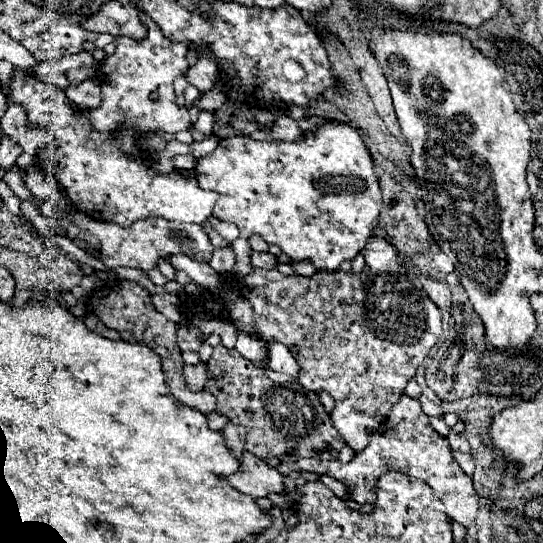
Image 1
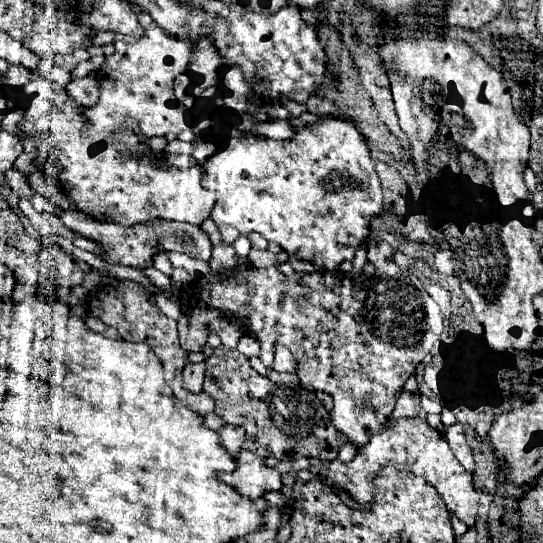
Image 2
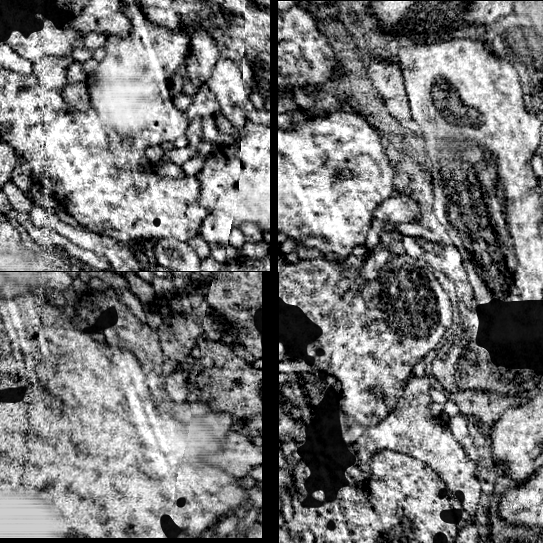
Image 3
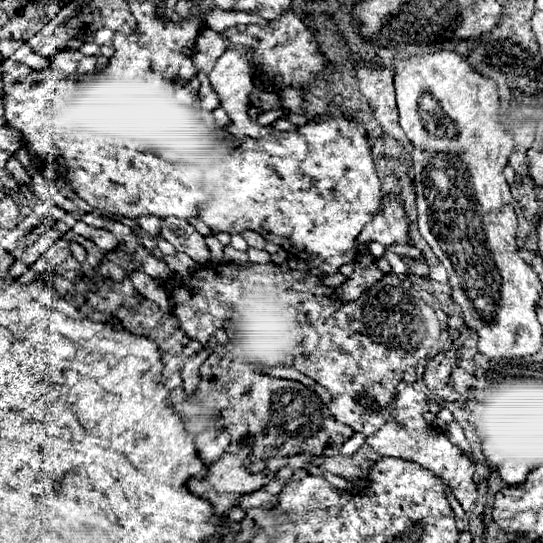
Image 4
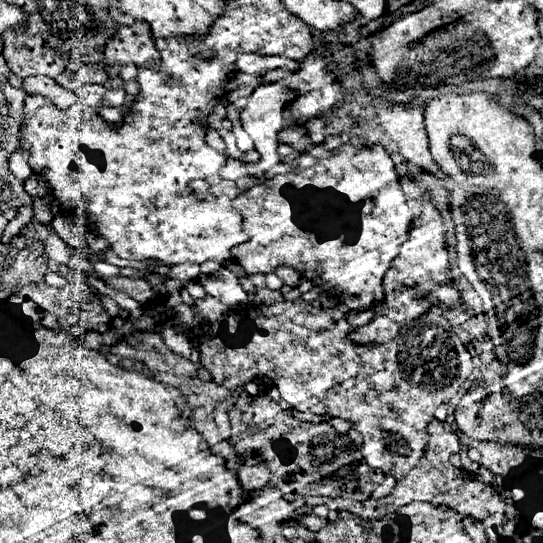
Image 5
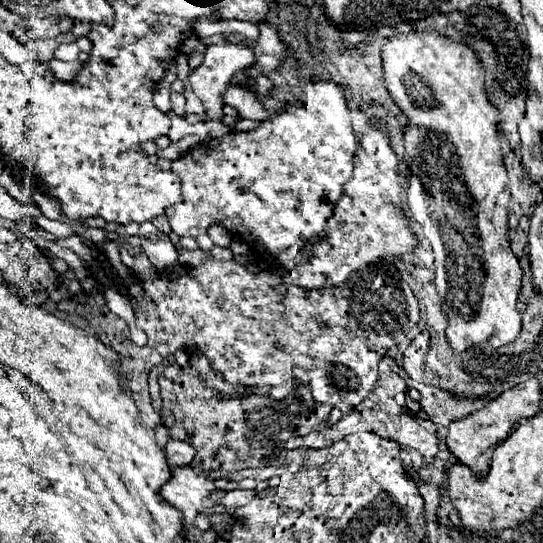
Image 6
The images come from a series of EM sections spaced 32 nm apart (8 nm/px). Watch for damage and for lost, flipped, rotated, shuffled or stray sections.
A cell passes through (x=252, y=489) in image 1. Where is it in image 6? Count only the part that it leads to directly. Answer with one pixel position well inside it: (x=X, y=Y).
(x=186, y=490)

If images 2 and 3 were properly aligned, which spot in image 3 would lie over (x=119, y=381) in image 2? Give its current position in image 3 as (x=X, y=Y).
(x=102, y=386)

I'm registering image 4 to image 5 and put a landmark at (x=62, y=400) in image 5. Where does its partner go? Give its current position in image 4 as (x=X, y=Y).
(x=30, y=353)

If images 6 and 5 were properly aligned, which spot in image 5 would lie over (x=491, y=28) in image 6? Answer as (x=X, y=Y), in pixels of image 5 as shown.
(x=538, y=98)

